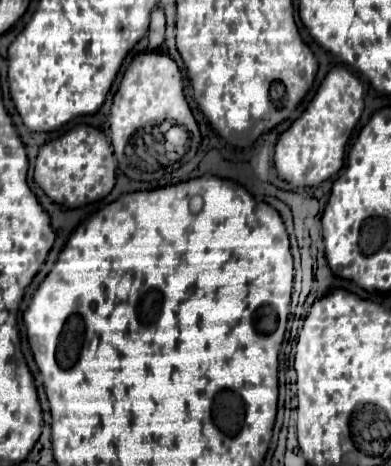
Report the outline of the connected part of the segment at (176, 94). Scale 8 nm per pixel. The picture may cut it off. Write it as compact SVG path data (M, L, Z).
M161 52L139 54L133 58L127 72L123 74L123 80L113 98L113 106L111 106L111 114L109 114L109 136L111 136L111 144L115 148L115 156L119 160L123 158L123 150L137 128L155 126L165 120L185 126L191 140L201 138L199 130L197 130L197 122L183 96L183 80L181 80L181 72L179 72L177 64L167 54L161 54Z

